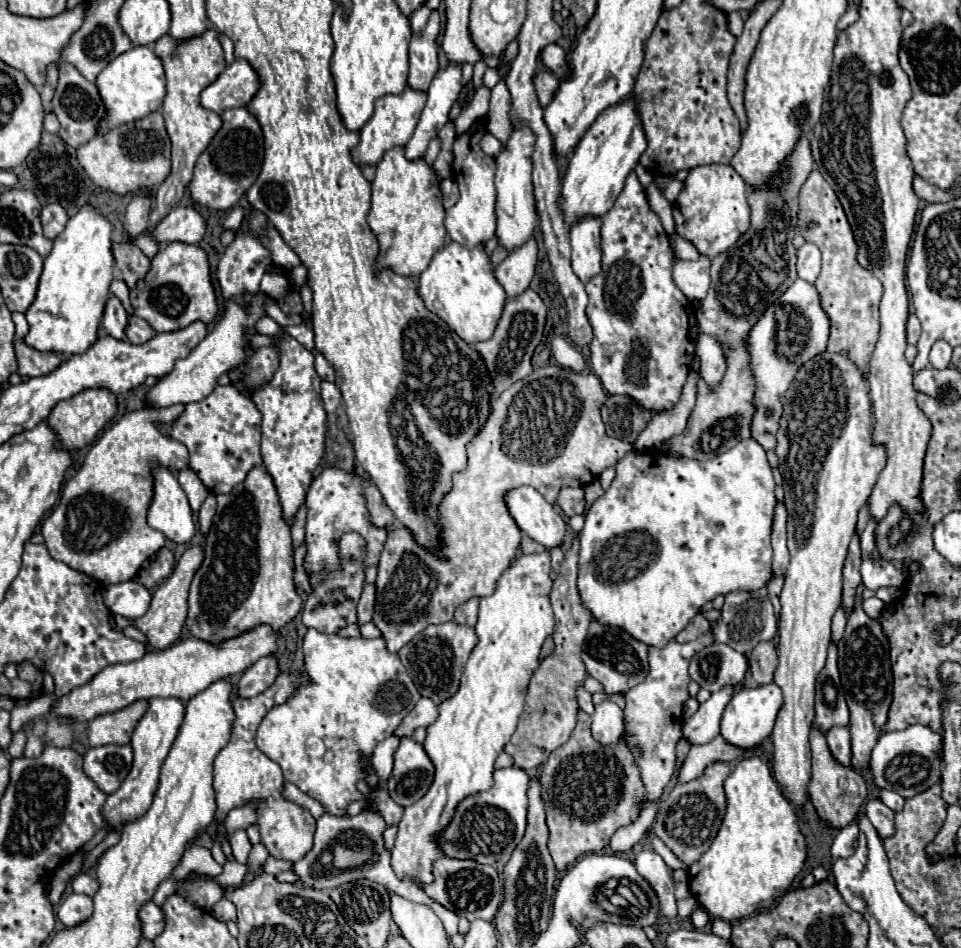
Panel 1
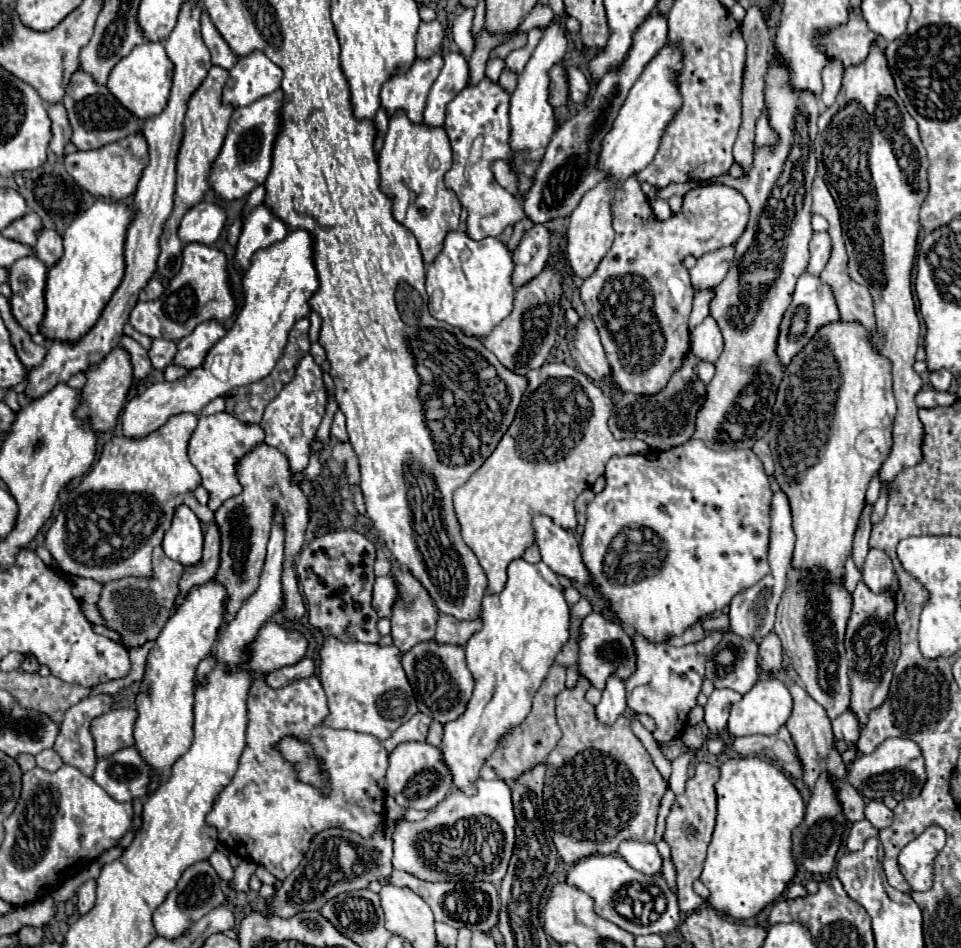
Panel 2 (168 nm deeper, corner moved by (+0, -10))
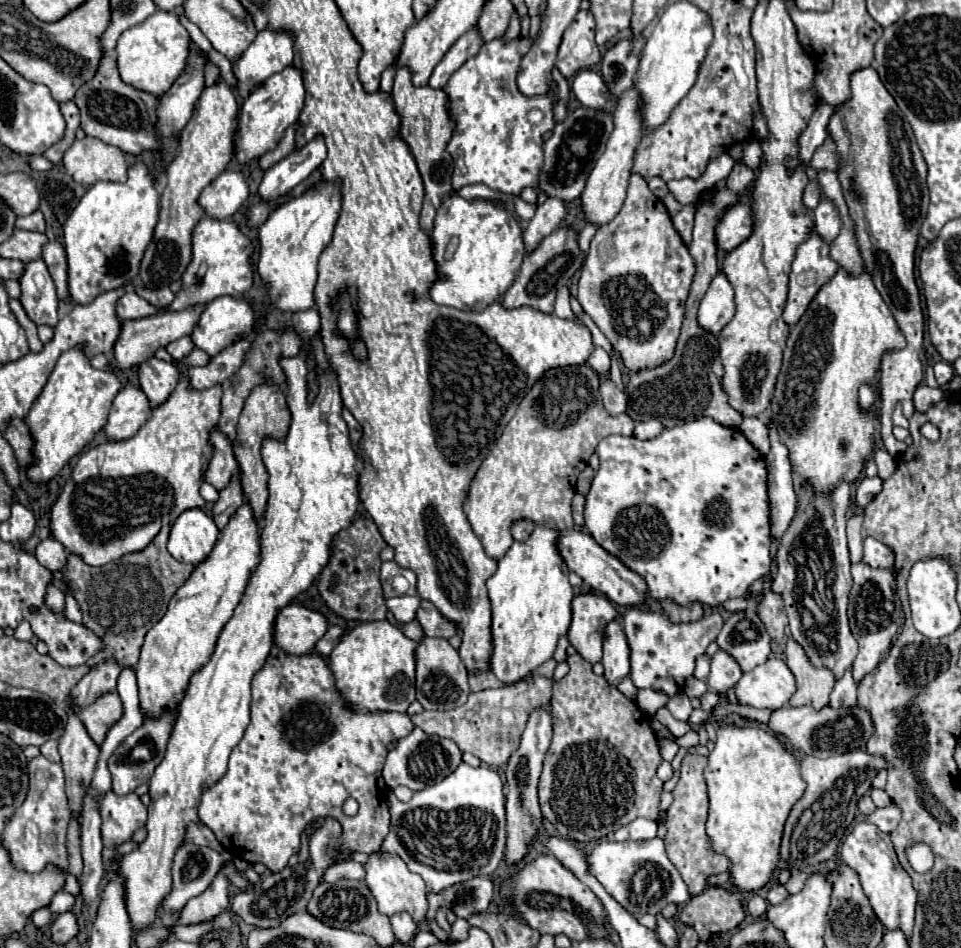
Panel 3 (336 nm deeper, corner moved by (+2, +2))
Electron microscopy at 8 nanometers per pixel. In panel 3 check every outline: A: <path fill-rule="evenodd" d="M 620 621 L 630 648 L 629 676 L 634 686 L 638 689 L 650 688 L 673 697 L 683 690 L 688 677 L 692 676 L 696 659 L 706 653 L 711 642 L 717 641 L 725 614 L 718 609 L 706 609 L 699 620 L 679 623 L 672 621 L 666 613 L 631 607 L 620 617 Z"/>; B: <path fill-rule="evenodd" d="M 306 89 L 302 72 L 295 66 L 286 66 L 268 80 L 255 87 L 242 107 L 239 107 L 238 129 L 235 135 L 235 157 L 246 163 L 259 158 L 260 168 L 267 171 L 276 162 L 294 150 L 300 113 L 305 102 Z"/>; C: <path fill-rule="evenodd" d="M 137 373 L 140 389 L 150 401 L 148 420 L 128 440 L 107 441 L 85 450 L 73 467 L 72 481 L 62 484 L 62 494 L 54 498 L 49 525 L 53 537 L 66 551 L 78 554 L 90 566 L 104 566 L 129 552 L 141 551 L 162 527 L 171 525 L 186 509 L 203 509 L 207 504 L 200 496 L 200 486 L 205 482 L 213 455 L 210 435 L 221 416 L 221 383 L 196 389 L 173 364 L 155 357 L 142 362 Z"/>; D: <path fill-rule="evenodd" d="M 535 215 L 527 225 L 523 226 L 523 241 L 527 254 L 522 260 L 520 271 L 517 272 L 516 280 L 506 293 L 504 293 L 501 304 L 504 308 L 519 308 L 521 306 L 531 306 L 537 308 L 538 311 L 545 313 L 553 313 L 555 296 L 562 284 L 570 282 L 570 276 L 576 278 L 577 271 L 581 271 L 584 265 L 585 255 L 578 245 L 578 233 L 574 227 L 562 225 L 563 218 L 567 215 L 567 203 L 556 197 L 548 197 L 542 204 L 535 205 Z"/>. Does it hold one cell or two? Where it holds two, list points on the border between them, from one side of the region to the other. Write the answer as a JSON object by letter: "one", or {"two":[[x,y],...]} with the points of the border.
{"A":"one","B":{"two":[[296,122],[292,123],[283,132],[277,143],[260,159]]},"C":{"two":[[182,376],[168,397],[151,409]]},"D":{"two":[[562,225],[546,235],[527,252]]}}

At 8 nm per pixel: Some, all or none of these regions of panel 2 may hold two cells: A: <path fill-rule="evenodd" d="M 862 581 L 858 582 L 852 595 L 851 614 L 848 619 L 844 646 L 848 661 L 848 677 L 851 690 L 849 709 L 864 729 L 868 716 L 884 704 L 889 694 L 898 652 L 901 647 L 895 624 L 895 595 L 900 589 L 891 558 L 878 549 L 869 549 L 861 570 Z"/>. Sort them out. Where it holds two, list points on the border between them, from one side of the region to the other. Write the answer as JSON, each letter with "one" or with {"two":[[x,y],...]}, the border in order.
{"A":{"two":[[862,580],[876,593],[890,591],[894,595]]}}

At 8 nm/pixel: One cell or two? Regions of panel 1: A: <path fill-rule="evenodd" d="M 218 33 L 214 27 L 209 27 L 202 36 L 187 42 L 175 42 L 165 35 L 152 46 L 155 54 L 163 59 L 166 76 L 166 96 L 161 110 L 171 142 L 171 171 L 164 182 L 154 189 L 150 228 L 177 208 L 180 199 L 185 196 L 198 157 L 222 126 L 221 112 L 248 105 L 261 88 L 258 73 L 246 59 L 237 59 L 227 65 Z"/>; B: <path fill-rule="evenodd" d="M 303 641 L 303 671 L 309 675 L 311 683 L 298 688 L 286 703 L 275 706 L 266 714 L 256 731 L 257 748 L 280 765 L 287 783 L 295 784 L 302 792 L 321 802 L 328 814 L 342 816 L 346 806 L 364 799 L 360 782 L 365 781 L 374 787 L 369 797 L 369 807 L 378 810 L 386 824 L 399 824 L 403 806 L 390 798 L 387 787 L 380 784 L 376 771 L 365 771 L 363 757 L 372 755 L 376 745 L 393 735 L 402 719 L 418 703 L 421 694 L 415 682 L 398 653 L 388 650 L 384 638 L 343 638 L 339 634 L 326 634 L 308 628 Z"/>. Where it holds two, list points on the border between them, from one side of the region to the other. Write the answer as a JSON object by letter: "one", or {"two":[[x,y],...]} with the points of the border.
{"A":{"two":[[227,65],[199,95],[199,101],[205,107],[220,113]]},"B":"one"}

